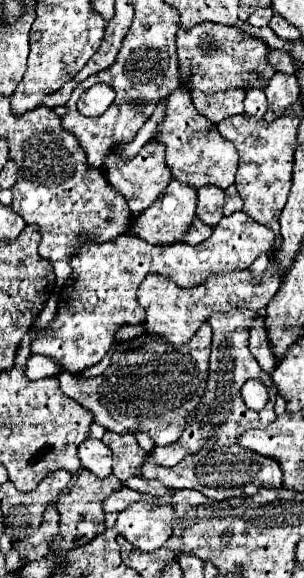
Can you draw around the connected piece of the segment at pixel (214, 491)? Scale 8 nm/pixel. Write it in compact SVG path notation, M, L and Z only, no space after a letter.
M240 445L202 449L194 455L188 455L186 459L182 459L182 463L178 463L174 467L162 467L152 459L152 455L146 455L144 463L140 467L140 473L146 479L162 481L170 489L196 489L214 501L222 501L222 499L230 499L230 497L250 497L260 487L268 487L268 489L282 487L280 463L276 463L276 459L272 459L272 457L254 453Z

